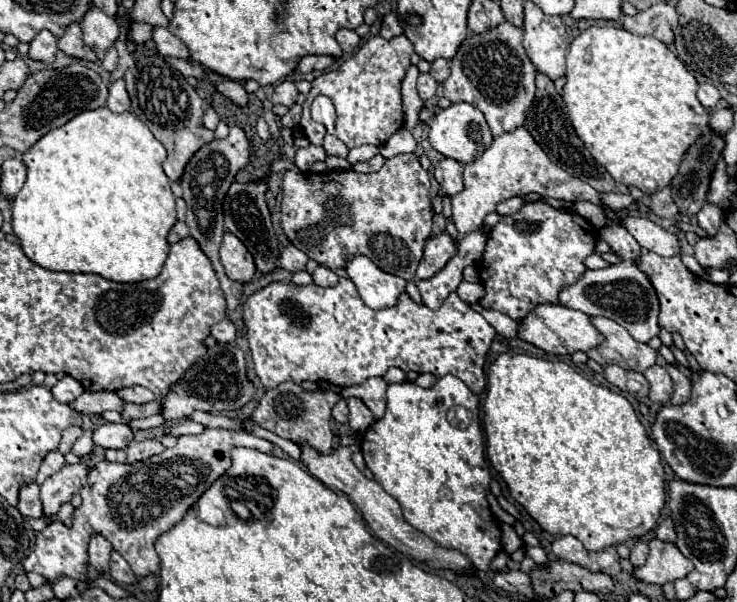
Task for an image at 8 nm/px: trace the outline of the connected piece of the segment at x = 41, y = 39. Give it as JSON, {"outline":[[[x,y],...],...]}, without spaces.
{"outline":[[[41,30],[33,40],[29,48],[29,58],[31,60],[41,60],[41,62],[53,62],[57,54],[57,38],[49,30]]]}

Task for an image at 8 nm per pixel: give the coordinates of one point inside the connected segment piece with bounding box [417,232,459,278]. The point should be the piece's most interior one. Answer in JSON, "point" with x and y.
{"point":[440,249]}

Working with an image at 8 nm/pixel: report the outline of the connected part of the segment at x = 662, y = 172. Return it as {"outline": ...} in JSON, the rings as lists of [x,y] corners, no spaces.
{"outline":[[[591,26],[589,30],[579,34],[571,42],[571,48],[569,48],[569,54],[567,54],[567,74],[565,76],[567,76],[567,84],[563,88],[563,100],[565,100],[567,114],[571,118],[571,124],[573,124],[575,132],[577,132],[577,136],[583,140],[583,144],[591,152],[591,156],[601,166],[605,166],[605,170],[615,178],[615,182],[621,182],[625,186],[635,186],[643,194],[653,194],[653,192],[663,190],[665,186],[669,186],[669,182],[677,174],[677,168],[679,168],[679,162],[681,162],[683,154],[699,138],[703,128],[707,128],[707,124],[709,124],[709,114],[695,96],[697,86],[699,86],[697,80],[693,78],[693,74],[679,62],[679,58],[669,48],[663,42],[659,42],[657,38],[653,38],[653,36],[635,36],[635,34],[631,34],[631,32],[623,30],[623,28]]]}

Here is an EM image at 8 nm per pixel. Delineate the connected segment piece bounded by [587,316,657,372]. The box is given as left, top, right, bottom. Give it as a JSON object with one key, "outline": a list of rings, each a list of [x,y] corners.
{"outline":[[[591,316],[591,324],[605,336],[605,340],[587,352],[587,356],[595,362],[603,364],[617,364],[625,370],[645,372],[649,366],[655,364],[657,352],[647,344],[641,344],[631,338],[631,334],[619,326],[617,322],[605,316]]]}

